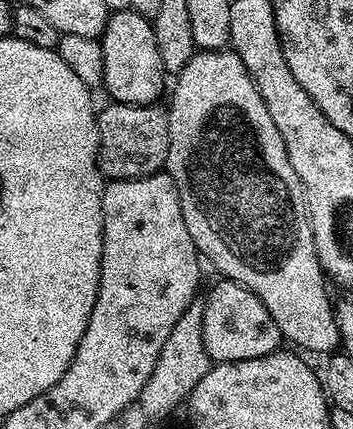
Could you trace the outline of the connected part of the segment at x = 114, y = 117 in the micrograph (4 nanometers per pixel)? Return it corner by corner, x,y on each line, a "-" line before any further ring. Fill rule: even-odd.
111,102
110,107
106,107
97,112
98,132
100,141
98,142
98,166
102,168
102,174
107,180
112,179
135,179
145,175
159,174
166,166
168,157
168,117
167,108
162,105
147,105
137,107
131,103

